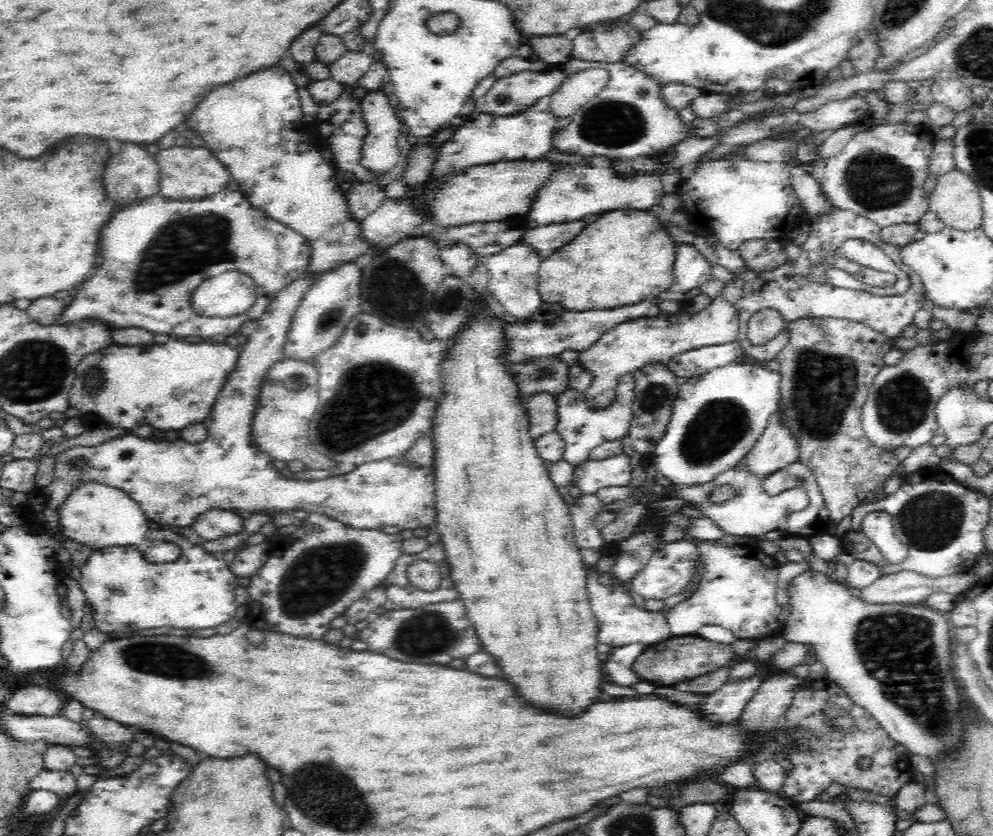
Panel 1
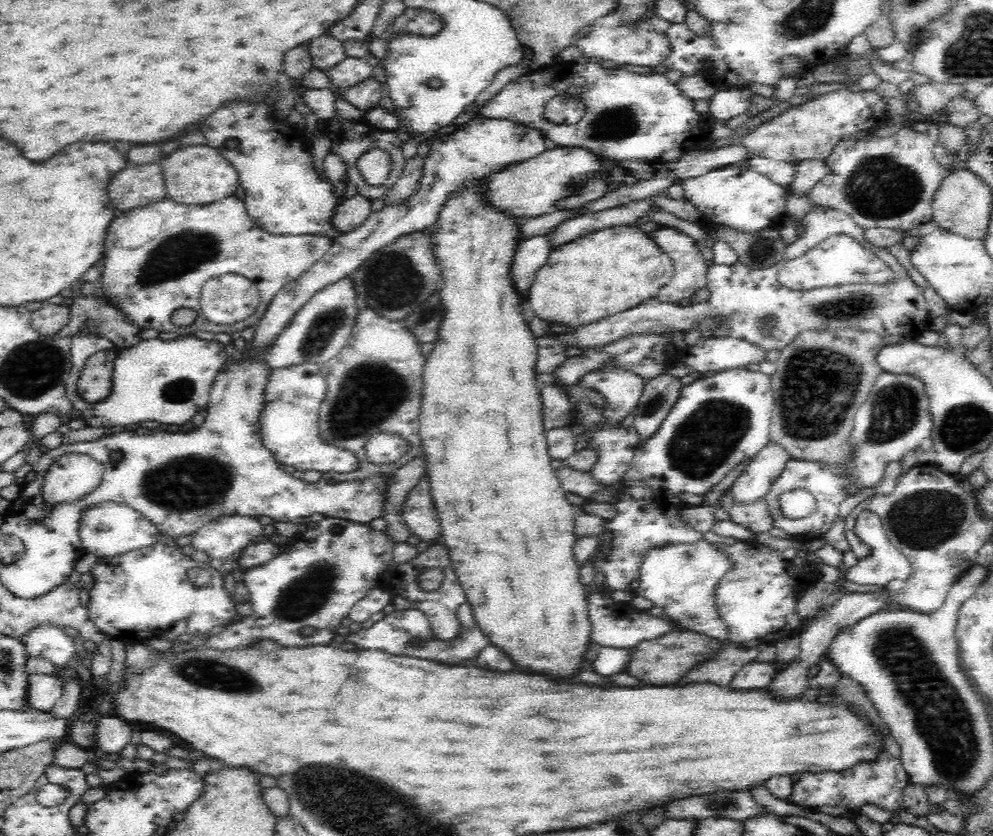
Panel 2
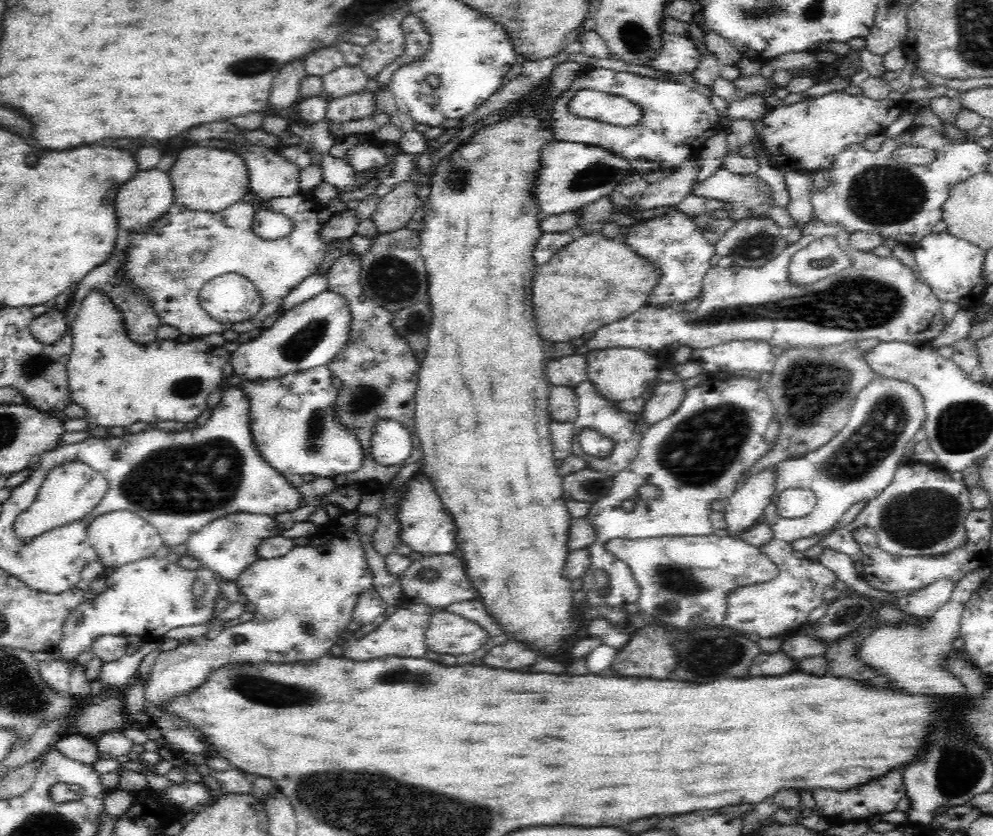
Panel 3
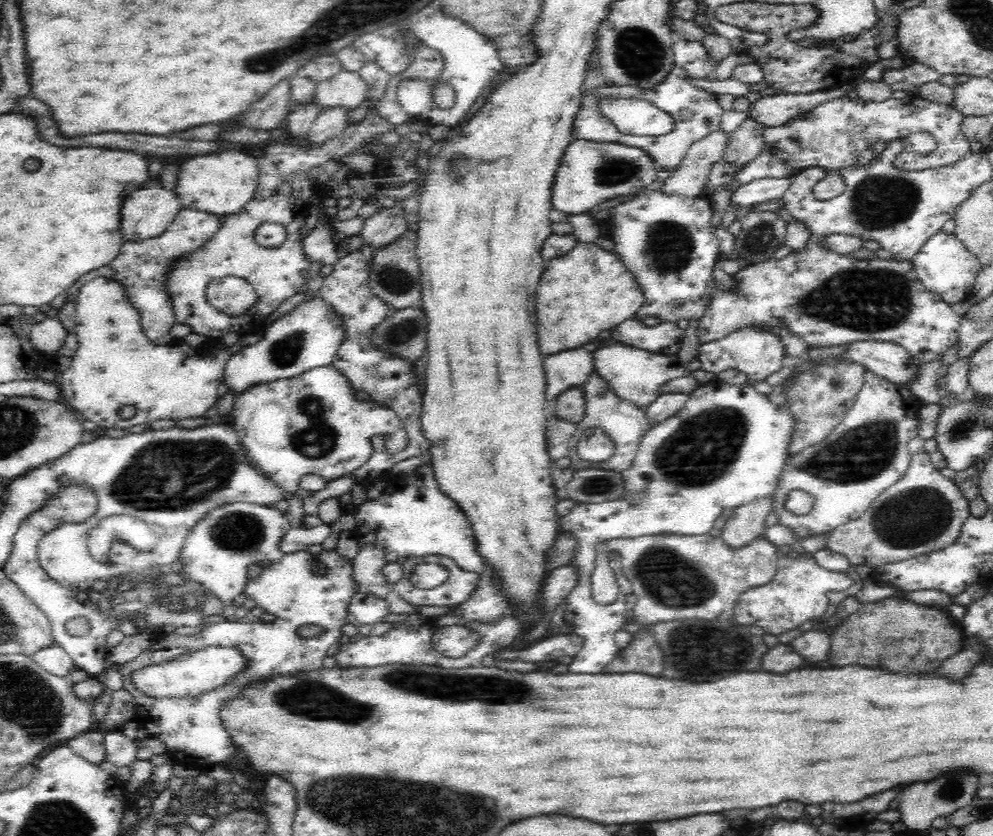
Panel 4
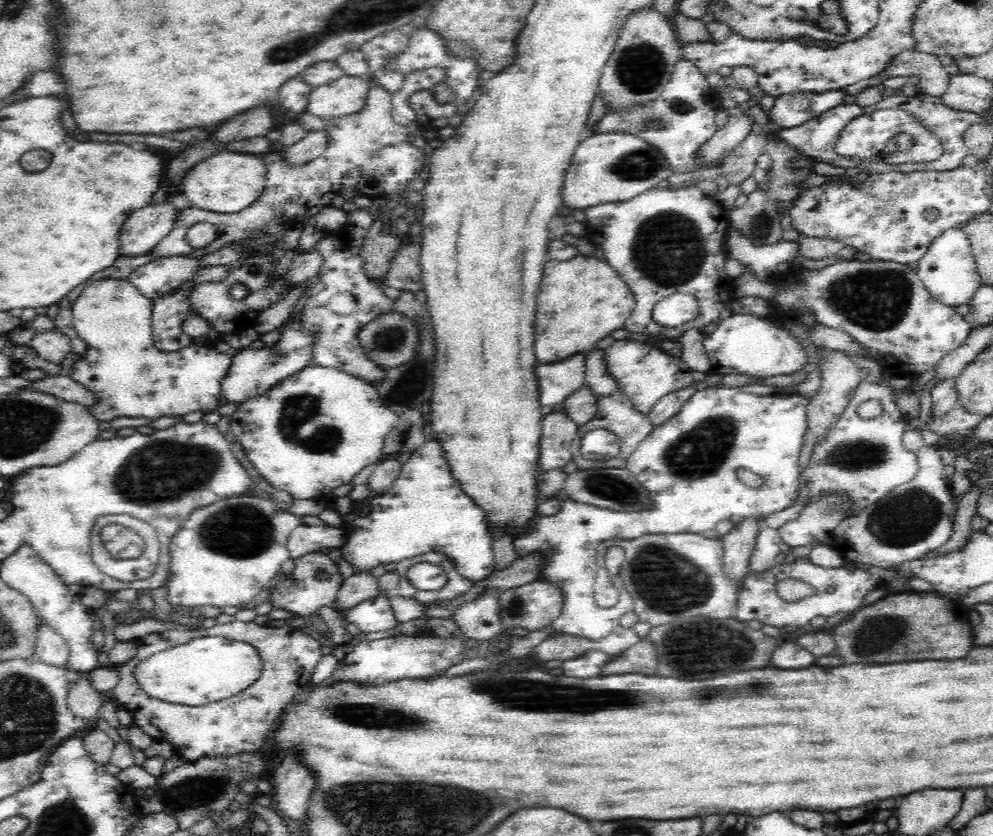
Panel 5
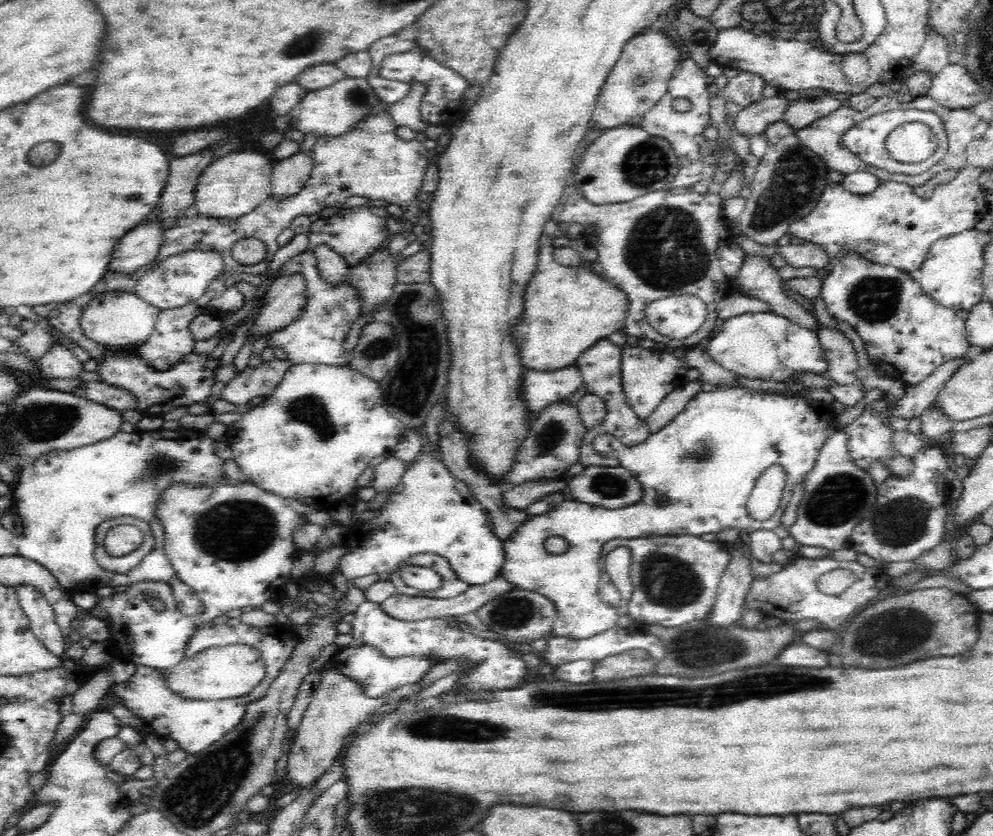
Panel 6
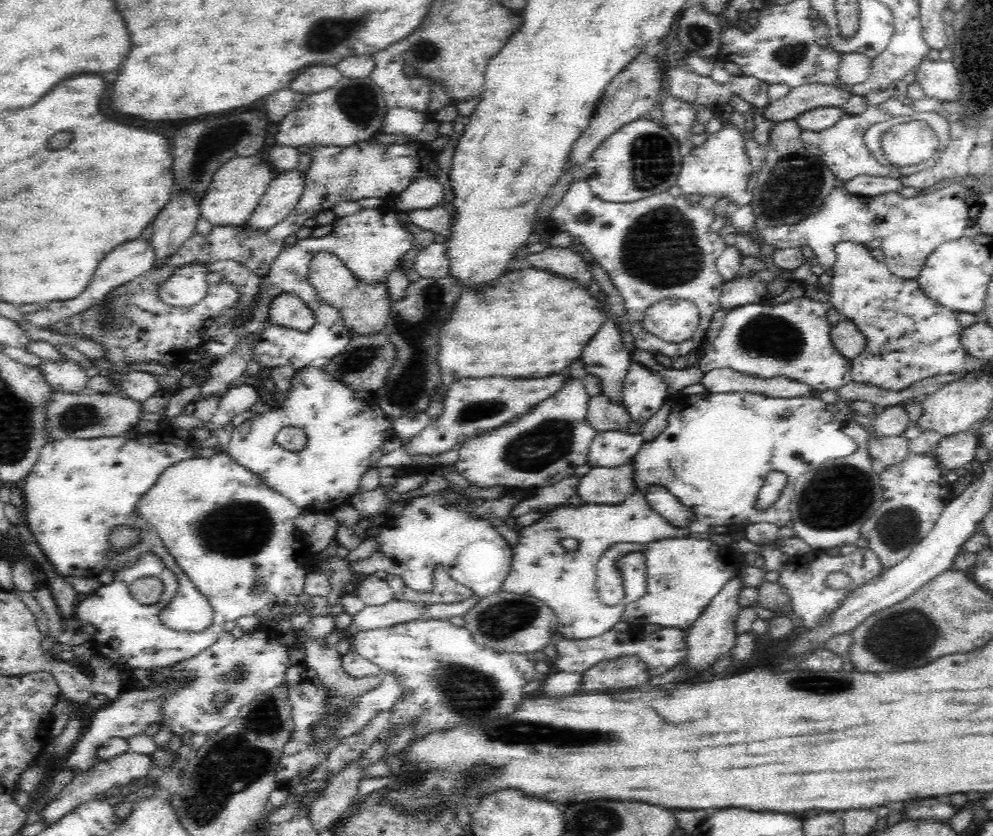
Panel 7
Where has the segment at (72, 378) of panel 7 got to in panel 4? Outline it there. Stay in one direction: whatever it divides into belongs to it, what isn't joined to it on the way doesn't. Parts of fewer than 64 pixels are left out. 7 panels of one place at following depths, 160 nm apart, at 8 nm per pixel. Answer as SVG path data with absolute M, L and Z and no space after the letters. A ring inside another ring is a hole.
M41 316L30 328L30 342L36 350L50 354L62 348L69 331L58 316L54 318Z

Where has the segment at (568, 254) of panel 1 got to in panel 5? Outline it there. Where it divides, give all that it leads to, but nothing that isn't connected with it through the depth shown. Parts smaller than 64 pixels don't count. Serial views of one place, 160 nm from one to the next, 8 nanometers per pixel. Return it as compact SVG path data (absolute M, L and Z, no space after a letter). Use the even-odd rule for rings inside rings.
M578 254L570 260L546 261L536 304L536 358L540 363L551 363L596 348L602 338L623 328L636 299L608 259Z

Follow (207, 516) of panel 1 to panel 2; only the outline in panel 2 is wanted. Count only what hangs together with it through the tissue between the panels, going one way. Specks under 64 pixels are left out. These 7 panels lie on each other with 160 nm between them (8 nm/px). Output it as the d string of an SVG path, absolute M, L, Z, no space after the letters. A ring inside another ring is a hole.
M222 515L199 528L191 545L212 559L237 560L244 548L263 534L262 527L253 516Z

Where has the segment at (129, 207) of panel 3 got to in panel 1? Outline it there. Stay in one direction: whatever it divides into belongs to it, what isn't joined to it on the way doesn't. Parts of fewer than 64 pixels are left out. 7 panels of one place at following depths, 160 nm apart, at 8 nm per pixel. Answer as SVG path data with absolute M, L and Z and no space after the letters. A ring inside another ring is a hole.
M132 142L122 144L120 152L110 154L110 158L106 162L104 186L106 186L106 192L108 192L108 196L112 196L113 201L133 200L136 202L146 198L146 196L158 194L159 174L154 156L148 150L144 150L144 146L140 146L140 144L132 144Z

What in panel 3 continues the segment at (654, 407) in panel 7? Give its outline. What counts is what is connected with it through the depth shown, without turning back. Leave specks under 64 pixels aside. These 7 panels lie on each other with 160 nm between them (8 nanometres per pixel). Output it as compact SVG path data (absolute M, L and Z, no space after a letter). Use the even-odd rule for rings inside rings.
M634 348L590 350L586 357L588 361L587 381L594 385L600 396L612 398L614 402L642 396L648 384L650 385L658 378L658 374L664 367L662 359Z

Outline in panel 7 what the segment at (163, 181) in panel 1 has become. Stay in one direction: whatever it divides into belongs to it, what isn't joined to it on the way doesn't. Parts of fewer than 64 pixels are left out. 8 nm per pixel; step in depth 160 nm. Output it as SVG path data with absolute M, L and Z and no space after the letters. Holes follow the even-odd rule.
M264 154L247 157L235 156L222 163L211 175L206 194L199 202L201 218L216 225L245 225L258 208L263 195L275 177L275 170Z

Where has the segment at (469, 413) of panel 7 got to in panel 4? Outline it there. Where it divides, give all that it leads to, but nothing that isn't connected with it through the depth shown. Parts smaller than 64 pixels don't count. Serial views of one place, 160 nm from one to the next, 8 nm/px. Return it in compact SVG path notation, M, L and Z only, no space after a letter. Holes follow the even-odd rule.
M584 347L549 354L544 360L546 400L551 406L560 391L582 387L595 372L592 353Z

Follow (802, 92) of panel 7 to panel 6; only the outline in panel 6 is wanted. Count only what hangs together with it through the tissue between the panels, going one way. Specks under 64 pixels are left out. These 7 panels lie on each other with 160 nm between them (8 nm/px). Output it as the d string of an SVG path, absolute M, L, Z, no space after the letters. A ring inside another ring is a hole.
M780 96L753 102L734 116L731 128L744 138L750 139L752 136L760 135L765 132L769 124L782 120L787 102L786 98Z

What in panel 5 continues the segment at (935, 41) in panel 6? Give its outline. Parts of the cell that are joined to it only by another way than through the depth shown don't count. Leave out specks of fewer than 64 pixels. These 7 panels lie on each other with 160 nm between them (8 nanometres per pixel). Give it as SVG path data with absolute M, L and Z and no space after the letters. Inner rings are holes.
M910 50L894 56L894 60L890 66L886 66L884 72L854 83L852 86L845 86L844 90L848 94L848 99L852 100L857 92L866 87L882 86L882 82L888 78L910 75L920 75L919 92L932 96L941 97L950 82L950 75L946 73L938 57Z

